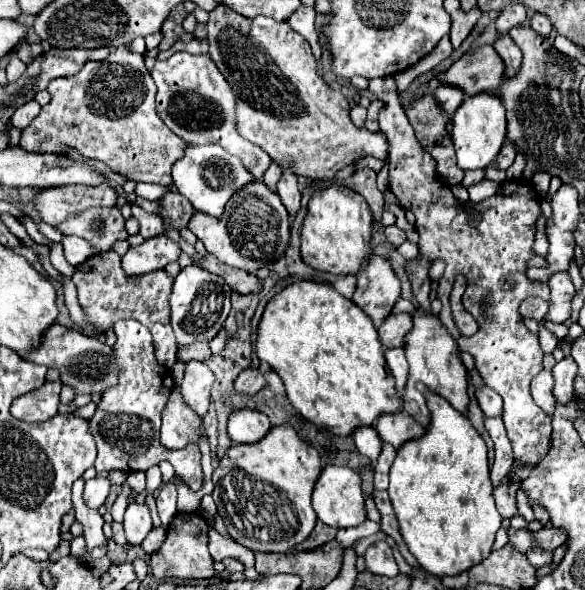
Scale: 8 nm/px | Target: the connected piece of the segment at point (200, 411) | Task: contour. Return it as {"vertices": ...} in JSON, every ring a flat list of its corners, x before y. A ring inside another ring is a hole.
{"vertices":[[188,361,184,381,180,385,184,403,200,417,206,417,208,405,210,405,210,387,214,383,214,373,210,373,206,363,200,361]]}

